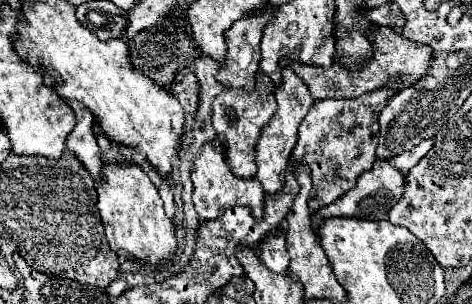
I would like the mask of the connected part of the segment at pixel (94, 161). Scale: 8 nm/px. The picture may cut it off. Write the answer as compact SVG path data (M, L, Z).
M67 101L67 103L71 105L71 109L75 111L75 117L77 117L77 125L71 131L71 135L67 137L67 149L83 163L83 167L89 171L89 175L99 185L103 181L101 179L103 161L101 161L97 139L93 135L93 117L79 101Z

